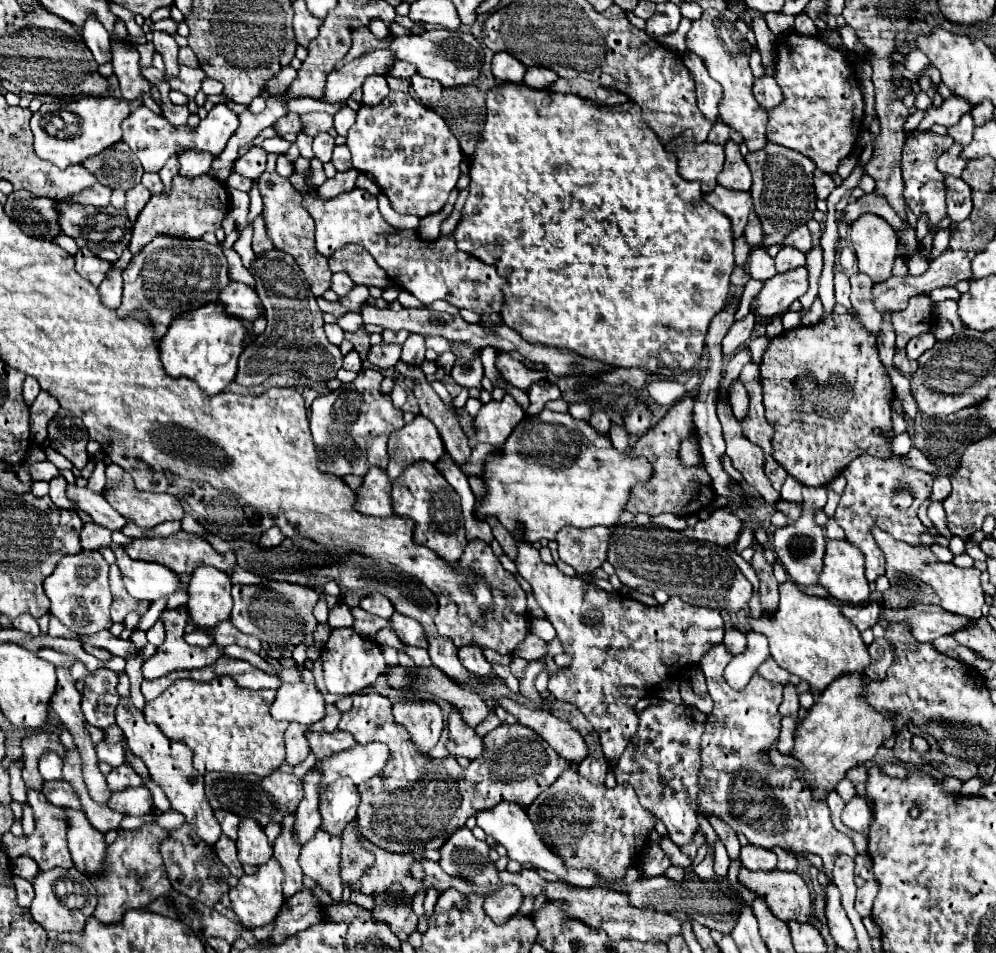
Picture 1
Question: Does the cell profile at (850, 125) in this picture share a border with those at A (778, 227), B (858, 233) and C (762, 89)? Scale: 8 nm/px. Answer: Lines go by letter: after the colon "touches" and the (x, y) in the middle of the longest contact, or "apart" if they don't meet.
A: touches (781, 145)
B: apart
C: touches (781, 91)

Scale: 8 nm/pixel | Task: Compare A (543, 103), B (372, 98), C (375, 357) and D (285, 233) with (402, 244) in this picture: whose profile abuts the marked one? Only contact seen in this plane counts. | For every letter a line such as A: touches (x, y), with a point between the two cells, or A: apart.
A: touches (483, 263)
B: apart
C: apart
D: touches (314, 228)

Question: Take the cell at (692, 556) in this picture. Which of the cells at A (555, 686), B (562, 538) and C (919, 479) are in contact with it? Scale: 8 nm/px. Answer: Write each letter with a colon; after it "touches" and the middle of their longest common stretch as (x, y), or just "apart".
A: touches (692, 605)
B: touches (608, 543)
C: apart

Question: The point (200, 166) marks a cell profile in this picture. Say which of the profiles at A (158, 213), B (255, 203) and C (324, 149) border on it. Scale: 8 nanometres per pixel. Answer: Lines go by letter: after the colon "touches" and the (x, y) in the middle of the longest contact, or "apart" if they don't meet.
A: touches (194, 176)
B: apart
C: apart

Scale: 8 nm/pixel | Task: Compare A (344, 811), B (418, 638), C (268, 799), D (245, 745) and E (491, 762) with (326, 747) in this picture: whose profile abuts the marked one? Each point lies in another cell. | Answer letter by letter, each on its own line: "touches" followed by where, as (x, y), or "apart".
A: apart
B: apart
C: apart
D: apart
E: touches (349, 733)

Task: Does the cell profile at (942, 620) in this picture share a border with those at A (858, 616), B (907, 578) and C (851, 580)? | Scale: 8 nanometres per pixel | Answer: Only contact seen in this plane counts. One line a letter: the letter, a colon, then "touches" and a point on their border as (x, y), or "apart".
A: touches (879, 614)
B: touches (930, 604)
C: apart

